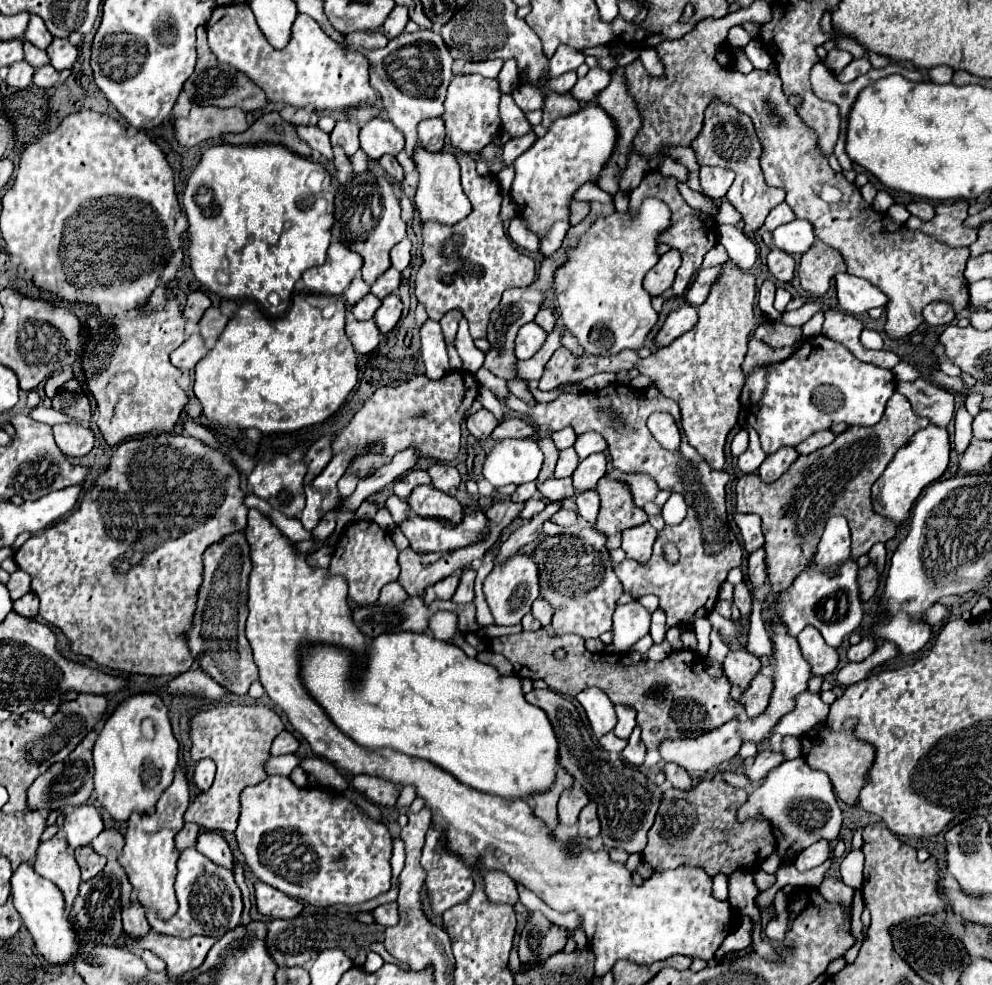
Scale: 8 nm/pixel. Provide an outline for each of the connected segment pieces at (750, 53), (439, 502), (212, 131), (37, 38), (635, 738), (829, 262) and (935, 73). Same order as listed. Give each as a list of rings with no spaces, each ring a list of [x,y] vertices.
[[[749,43],[743,51],[747,53],[747,57],[749,57],[749,61],[753,63],[753,67],[759,69],[759,71],[767,71],[769,65],[773,63],[773,61],[771,61],[771,55],[767,53],[767,49],[765,49],[761,43]]]
[[[421,485],[409,497],[409,507],[415,515],[459,525],[463,521],[463,507],[451,495],[439,493],[433,485]]]
[[[191,105],[187,117],[177,117],[173,121],[175,137],[179,145],[193,147],[207,139],[219,139],[223,133],[241,133],[247,125],[247,115],[241,109],[219,109],[219,107],[201,107]]]
[[[39,15],[29,17],[29,25],[25,29],[25,41],[33,43],[39,49],[45,49],[53,41],[51,33],[47,33],[47,27],[43,25],[43,19]]]
[[[635,727],[633,729],[633,733],[631,733],[631,737],[629,737],[629,745],[623,749],[623,759],[629,763],[629,765],[635,765],[635,767],[639,767],[639,765],[643,765],[643,759],[645,759],[645,753],[647,753],[647,747],[643,745],[643,741],[641,741],[641,729],[639,727]]]
[[[815,241],[809,251],[803,253],[799,265],[797,265],[797,275],[801,281],[801,287],[813,295],[825,295],[831,279],[837,273],[843,273],[845,261],[843,257],[823,241]]]
[[[933,67],[929,71],[929,79],[933,83],[951,83],[951,77],[953,77],[953,71],[949,67]]]

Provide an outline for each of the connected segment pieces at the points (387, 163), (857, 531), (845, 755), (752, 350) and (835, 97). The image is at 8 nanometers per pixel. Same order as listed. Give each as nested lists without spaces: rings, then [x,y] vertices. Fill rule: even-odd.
[[[383,155],[383,157],[379,159],[379,163],[381,163],[381,167],[383,167],[395,181],[403,181],[403,169],[401,169],[399,161],[397,161],[393,155]]]
[[[893,393],[877,425],[849,427],[837,435],[831,445],[809,455],[799,455],[777,481],[763,483],[757,473],[739,477],[735,487],[737,513],[757,513],[763,521],[765,565],[767,581],[771,585],[765,599],[767,607],[771,607],[777,601],[777,595],[789,589],[799,573],[811,565],[827,519],[843,515],[849,521],[853,561],[869,553],[875,543],[887,543],[895,535],[897,527],[871,509],[869,491],[893,459],[893,453],[897,453],[897,449],[901,449],[913,433],[925,429],[927,425],[929,421],[925,417],[917,417],[913,413],[907,397]]]
[[[847,719],[843,723],[843,729],[833,731],[829,725],[819,723],[799,737],[801,739],[801,755],[807,761],[807,765],[811,769],[829,773],[829,779],[835,787],[835,795],[849,807],[857,805],[859,793],[867,785],[867,773],[875,759],[875,749],[867,741],[855,737],[855,729],[857,729],[855,725],[857,725],[855,719]]]
[[[755,337],[749,339],[749,351],[745,355],[745,361],[741,363],[741,369],[745,373],[745,379],[751,375],[753,367],[757,365],[767,365],[767,363],[775,363],[775,361],[783,361],[787,359],[791,353],[795,351],[795,347],[783,347],[783,349],[773,349],[769,347],[765,341],[759,341]]]
[[[819,61],[813,67],[813,71],[811,71],[811,87],[813,87],[815,95],[819,95],[821,99],[831,101],[831,103],[835,103],[839,107],[841,127],[847,131],[847,113],[851,111],[851,105],[853,105],[859,89],[863,89],[865,85],[871,85],[871,83],[879,81],[881,77],[893,75],[893,73],[901,73],[901,75],[905,75],[911,81],[919,81],[921,79],[921,73],[917,69],[915,71],[909,71],[909,69],[899,67],[899,65],[887,65],[883,69],[873,69],[871,67],[865,75],[857,77],[851,83],[839,83],[839,81],[835,81],[833,73],[825,67],[825,63]]]

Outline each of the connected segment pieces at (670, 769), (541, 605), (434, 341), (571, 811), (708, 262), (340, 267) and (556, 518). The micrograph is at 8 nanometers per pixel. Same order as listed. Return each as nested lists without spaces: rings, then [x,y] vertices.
[[[667,763],[665,769],[663,769],[663,773],[665,773],[667,781],[669,781],[673,787],[677,787],[677,789],[691,789],[691,787],[693,787],[693,781],[691,781],[689,773],[687,773],[683,767],[675,765],[675,763]]]
[[[539,597],[539,599],[533,603],[533,613],[535,613],[535,619],[539,619],[543,627],[549,627],[555,609],[553,609],[543,597]]]
[[[425,321],[421,327],[421,353],[425,361],[425,375],[429,379],[441,379],[451,371],[449,357],[447,357],[447,345],[441,333],[441,325],[437,321]]]
[[[573,785],[573,787],[565,789],[559,799],[559,821],[565,825],[575,825],[579,819],[579,811],[583,809],[583,805],[587,801],[589,801],[589,797],[581,787]]]
[[[718,243],[704,257],[700,270],[714,267],[717,264],[725,263],[729,259],[726,249]]]
[[[331,243],[327,249],[327,261],[321,267],[311,267],[303,273],[305,287],[319,295],[341,295],[361,269],[361,257],[347,249],[343,243]]]
[[[559,509],[559,511],[557,511],[553,517],[551,517],[551,521],[567,529],[567,527],[571,527],[573,523],[577,523],[577,515],[575,515],[573,511],[567,511],[567,509]]]

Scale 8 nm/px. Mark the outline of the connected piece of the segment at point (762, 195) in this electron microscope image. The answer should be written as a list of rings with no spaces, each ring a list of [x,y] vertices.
[[[711,101],[705,109],[705,121],[703,129],[699,131],[697,139],[691,143],[691,149],[697,155],[699,165],[717,165],[725,169],[733,169],[737,173],[733,185],[729,187],[725,199],[741,213],[743,217],[743,231],[747,235],[755,233],[757,229],[763,227],[763,221],[767,213],[785,201],[785,193],[781,189],[769,187],[763,181],[763,173],[759,167],[759,157],[761,157],[761,143],[755,135],[755,127],[749,117],[741,115],[735,111],[733,105],[725,105],[723,101]]]

